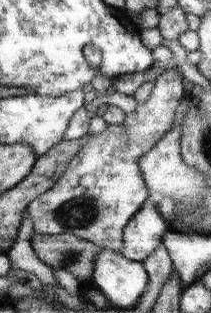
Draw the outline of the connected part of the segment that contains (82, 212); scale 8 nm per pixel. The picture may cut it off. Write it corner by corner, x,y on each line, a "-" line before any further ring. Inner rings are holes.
177,68
162,71
154,79
154,87
145,104
138,105
133,114
126,114
124,122
119,123
127,128
126,134
110,130
93,134
52,189
28,203
35,233
68,233
91,240
101,249
123,250
125,226
141,206
153,198
141,175
138,159
157,145
159,139
169,133
171,124
176,122
176,109
187,93
183,80
183,73

